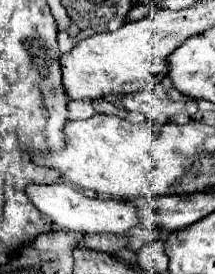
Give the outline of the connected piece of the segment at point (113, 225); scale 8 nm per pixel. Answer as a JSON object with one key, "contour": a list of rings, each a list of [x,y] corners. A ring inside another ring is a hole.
{"contour":[[[56,183],[56,185],[30,185],[28,187],[28,197],[32,203],[46,213],[56,229],[64,231],[80,231],[80,233],[114,233],[114,235],[124,235],[128,229],[140,225],[138,221],[138,211],[130,201],[116,201],[116,199],[88,199],[80,195],[74,187],[66,183]]]}

